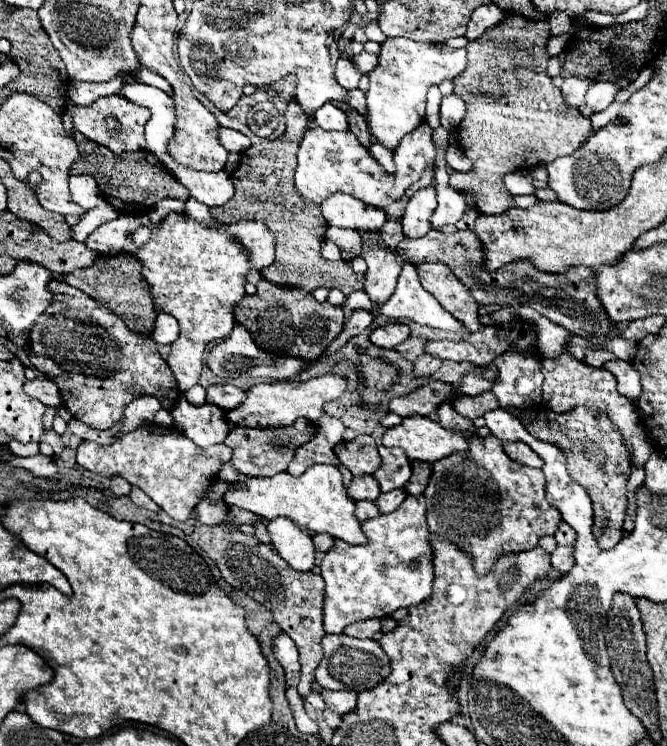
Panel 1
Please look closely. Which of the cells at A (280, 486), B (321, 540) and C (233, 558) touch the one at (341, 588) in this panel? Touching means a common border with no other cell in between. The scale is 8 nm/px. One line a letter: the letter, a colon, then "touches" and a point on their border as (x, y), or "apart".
A: touches (355, 543)
B: touches (331, 547)
C: touches (323, 603)

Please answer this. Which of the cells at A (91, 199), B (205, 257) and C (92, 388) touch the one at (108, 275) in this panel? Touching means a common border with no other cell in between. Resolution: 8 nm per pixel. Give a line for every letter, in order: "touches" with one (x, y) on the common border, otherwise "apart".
A: apart
B: touches (140, 274)
C: touches (102, 305)

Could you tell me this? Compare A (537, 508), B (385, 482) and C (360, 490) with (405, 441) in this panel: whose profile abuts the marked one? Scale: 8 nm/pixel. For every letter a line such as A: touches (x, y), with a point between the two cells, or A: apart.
A: touches (451, 453)
B: touches (400, 449)
C: apart

